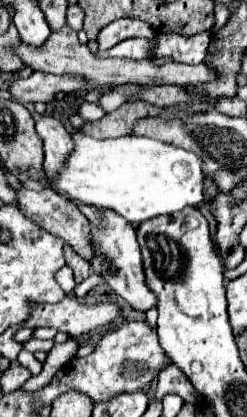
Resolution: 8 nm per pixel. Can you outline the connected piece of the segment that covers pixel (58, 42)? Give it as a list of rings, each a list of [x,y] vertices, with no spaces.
[[[65,25],[65,29],[51,33],[49,41],[39,47],[27,47],[25,43],[21,43],[17,47],[17,55],[23,59],[23,63],[27,67],[31,67],[33,71],[45,71],[45,73],[55,73],[55,75],[63,75],[63,73],[71,73],[71,75],[83,75],[95,83],[111,83],[111,85],[121,85],[121,83],[135,83],[135,85],[161,85],[161,83],[175,83],[175,85],[201,85],[201,83],[211,83],[217,81],[221,75],[217,71],[213,71],[211,65],[207,63],[199,63],[199,65],[187,65],[187,63],[163,63],[157,65],[153,59],[141,59],[141,61],[133,61],[133,59],[117,59],[117,57],[99,57],[95,53],[91,53],[87,49],[87,45],[81,45],[77,41],[77,31],[73,31],[71,27]]]

